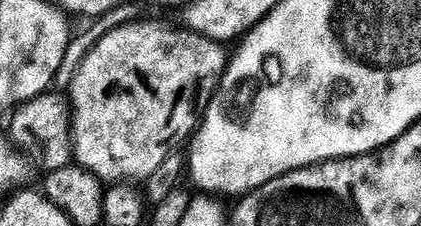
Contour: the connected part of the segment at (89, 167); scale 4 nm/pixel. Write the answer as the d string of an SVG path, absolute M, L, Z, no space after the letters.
M129 25L123 29L113 29L106 37L97 41L97 46L81 61L81 66L73 73L73 82L69 85L69 97L73 100L71 107L71 129L73 125L73 153L77 156L76 164L97 177L102 183L125 183L121 181L145 181L153 177L165 165L169 152L177 140L188 142L199 128L199 118L203 110L209 106L213 94L221 83L227 64L226 46L219 41L212 41L198 33L190 33L184 27L178 29L163 29L159 25Z

